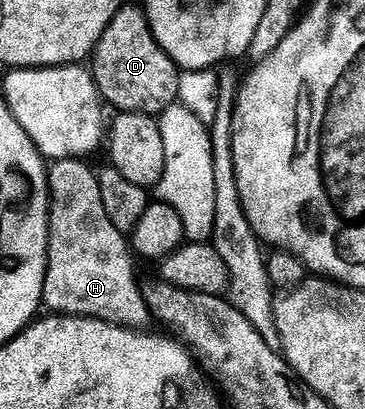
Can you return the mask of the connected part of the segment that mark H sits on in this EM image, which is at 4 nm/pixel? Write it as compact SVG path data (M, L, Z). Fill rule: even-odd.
M83 158L66 159L53 162L48 167L48 197L50 206L48 209L48 272L44 278L44 301L43 306L49 307L49 312L58 315L85 315L87 319L101 319L107 323L113 323L115 327L131 327L140 329L145 326L144 322L149 322L150 312L148 310L148 300L145 292L140 291L140 283L136 280L136 267L132 264L134 260L134 252L130 246L129 240L126 238L125 232L114 229L114 221L110 221L110 217L106 217L106 205L102 205L102 189L98 189L98 174L95 170L91 171L87 167L88 164Z

